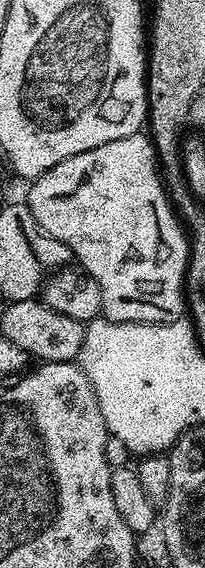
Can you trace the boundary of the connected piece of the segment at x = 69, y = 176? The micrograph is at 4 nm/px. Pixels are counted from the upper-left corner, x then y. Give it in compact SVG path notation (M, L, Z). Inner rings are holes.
M140 131L133 135L125 135L125 139L113 139L113 143L101 143L101 147L93 147L89 151L81 151L81 155L67 157L61 163L57 163L57 167L53 167L41 174L40 177L34 178L30 185L31 190L25 197L25 204L29 207L29 211L33 211L33 219L37 219L39 226L49 235L53 235L53 239L65 243L65 247L69 247L72 258L85 272L93 275L93 279L97 279L97 287L101 287L102 316L109 321L137 323L138 325L164 325L170 321L180 320L184 316L189 237L173 208L172 202L169 200L166 188L161 184L161 169L157 164L155 146L152 145L151 138L146 132Z

